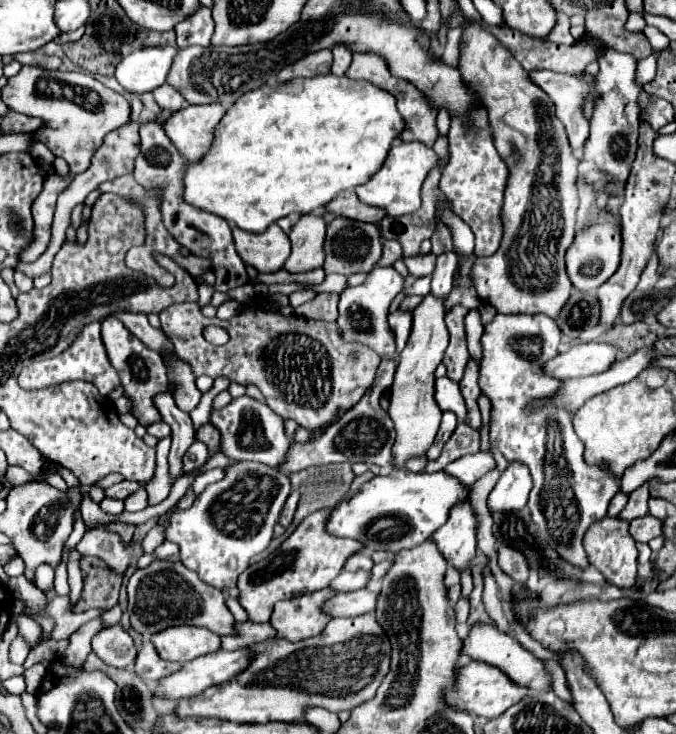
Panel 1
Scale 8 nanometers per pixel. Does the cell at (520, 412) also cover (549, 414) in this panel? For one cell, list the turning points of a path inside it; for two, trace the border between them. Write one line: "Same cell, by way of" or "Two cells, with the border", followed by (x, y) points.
Same cell, by way of (534, 417)

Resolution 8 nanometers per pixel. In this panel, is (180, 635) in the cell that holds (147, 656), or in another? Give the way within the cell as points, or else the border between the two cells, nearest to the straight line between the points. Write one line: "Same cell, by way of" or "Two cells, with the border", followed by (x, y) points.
Two cells, with the border (149, 638), (152, 641), (152, 644), (154, 644), (154, 646), (156, 647), (158, 654), (164, 660), (167, 660), (168, 662), (179, 662), (181, 665)

